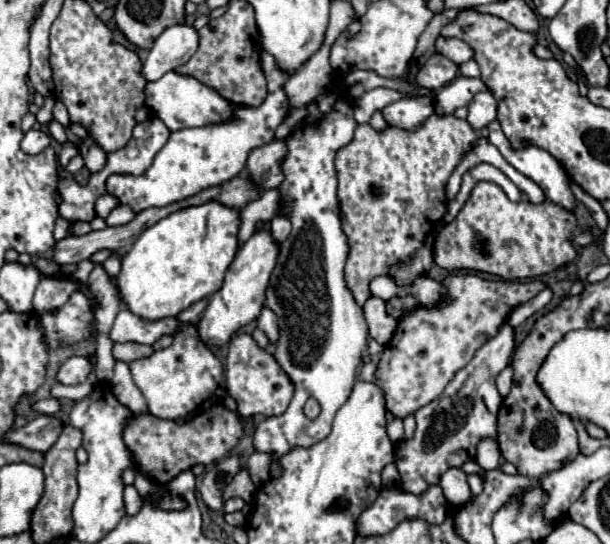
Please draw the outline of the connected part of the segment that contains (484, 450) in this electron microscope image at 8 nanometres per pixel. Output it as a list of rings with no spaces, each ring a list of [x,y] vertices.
[[[481,439],[477,445],[477,453],[475,453],[475,461],[485,469],[497,469],[499,467],[499,447],[495,439]]]

